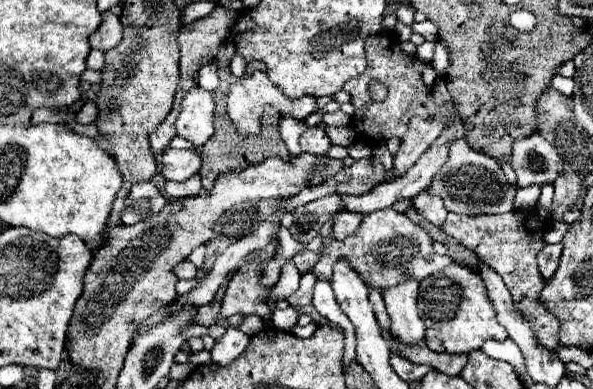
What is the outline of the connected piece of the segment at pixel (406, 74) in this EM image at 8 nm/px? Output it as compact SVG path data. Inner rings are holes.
M385 31L381 35L367 37L365 57L367 57L365 71L343 85L343 91L347 91L353 97L353 105L355 105L353 125L357 129L357 135L369 143L387 141L389 137L401 139L413 115L429 117L429 113L423 107L423 101L427 99L433 81L437 81L437 73L431 65L419 61L417 57L409 57L409 55L405 57L405 53L399 47L399 39L395 31ZM377 79L387 87L387 97L383 101L373 101L369 95L369 85L371 81L377 81Z

